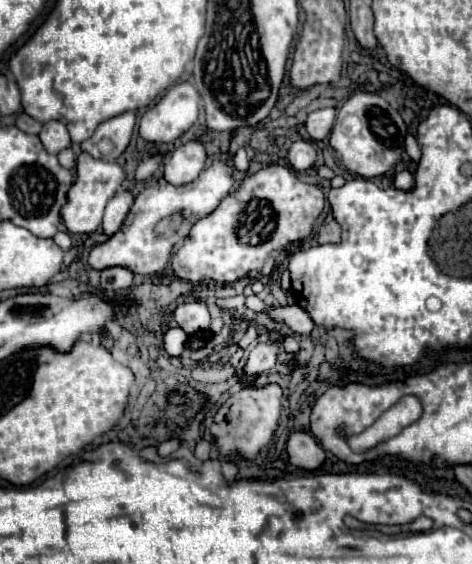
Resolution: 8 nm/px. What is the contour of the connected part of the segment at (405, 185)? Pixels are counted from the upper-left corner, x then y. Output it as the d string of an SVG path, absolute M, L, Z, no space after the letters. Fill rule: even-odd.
M399 171L395 175L395 187L401 191L407 191L413 187L413 175L409 171Z

